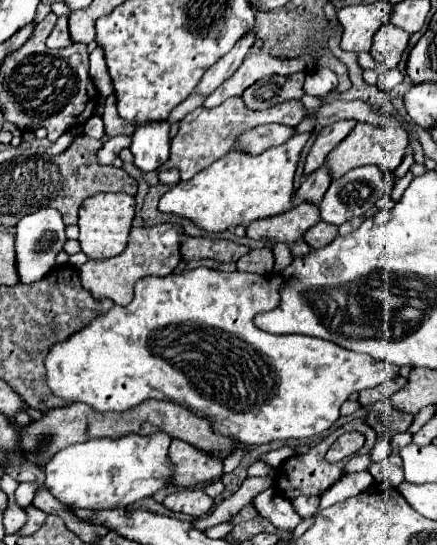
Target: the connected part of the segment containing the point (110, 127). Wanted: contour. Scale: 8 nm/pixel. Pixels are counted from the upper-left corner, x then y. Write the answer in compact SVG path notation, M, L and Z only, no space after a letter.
M111 95L111 97L105 101L103 123L105 123L105 133L107 133L107 137L115 137L115 135L131 136L136 129L136 125L119 117L117 107L115 107L115 95Z

